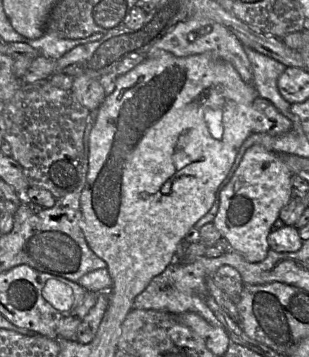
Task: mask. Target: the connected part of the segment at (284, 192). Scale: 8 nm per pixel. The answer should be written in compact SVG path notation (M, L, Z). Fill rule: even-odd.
M252 145L244 153L230 181L220 191L219 210L213 223L222 237L248 262L261 262L267 257L270 250L268 236L281 208L291 198L292 175L277 153L261 145Z

